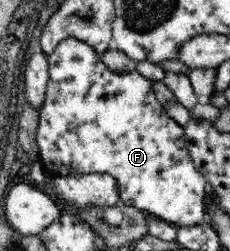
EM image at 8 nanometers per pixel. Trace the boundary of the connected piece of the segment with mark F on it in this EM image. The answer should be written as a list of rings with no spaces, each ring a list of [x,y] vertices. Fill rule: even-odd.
[[[65,38],[58,42],[57,48],[48,56],[49,66],[47,88],[45,90],[45,101],[43,107],[40,108],[39,128],[37,128],[37,145],[40,151],[40,161],[43,169],[51,176],[57,177],[73,177],[78,175],[87,175],[92,173],[109,174],[117,181],[117,189],[119,189],[120,204],[138,208],[145,211],[149,216],[163,219],[175,226],[195,226],[195,224],[206,224],[205,206],[203,206],[203,198],[206,195],[205,186],[208,184],[206,179],[197,170],[193,164],[193,159],[187,149],[184,140],[184,127],[181,127],[173,118],[164,112],[162,105],[155,96],[155,91],[151,87],[151,81],[136,70],[132,73],[117,75],[110,71],[101,56],[93,50],[92,46],[81,42],[76,38]]]

